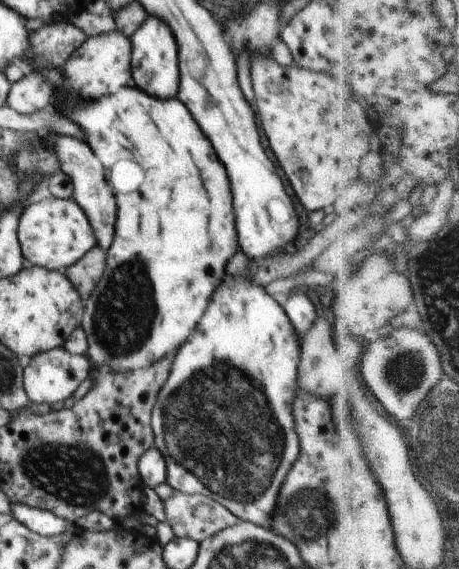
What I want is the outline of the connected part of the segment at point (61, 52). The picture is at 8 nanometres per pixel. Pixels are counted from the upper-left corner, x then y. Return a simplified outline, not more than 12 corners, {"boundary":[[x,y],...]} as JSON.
{"boundary":[[69,20],[29,35],[35,65],[60,69],[87,38]]}

